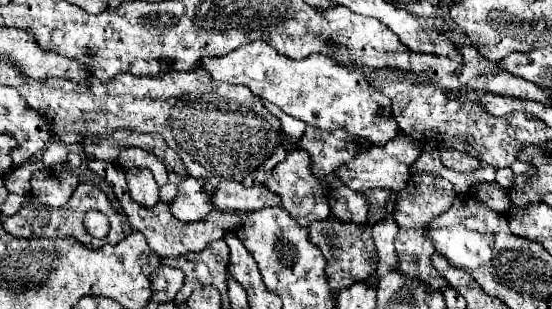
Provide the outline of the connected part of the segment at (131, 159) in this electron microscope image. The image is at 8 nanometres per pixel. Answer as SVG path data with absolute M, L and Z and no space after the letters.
M126 150L120 154L118 158L122 168L148 168L154 174L154 180L158 186L164 186L168 182L168 172L166 166L162 162L162 158L158 158L152 152L146 150Z

